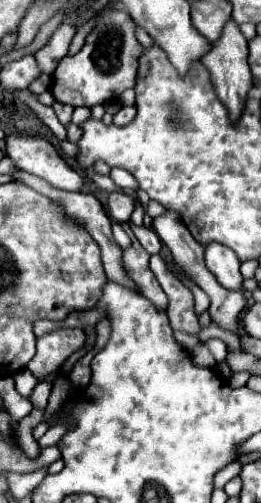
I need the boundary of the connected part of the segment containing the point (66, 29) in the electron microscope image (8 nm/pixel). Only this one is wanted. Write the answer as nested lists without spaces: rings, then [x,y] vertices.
[[[61,24],[53,36],[49,38],[49,42],[35,52],[35,58],[43,70],[43,74],[53,74],[53,70],[57,68],[57,62],[67,56],[67,50],[69,50],[69,44],[71,44],[71,38],[75,36],[77,28],[71,26],[71,24]]]

